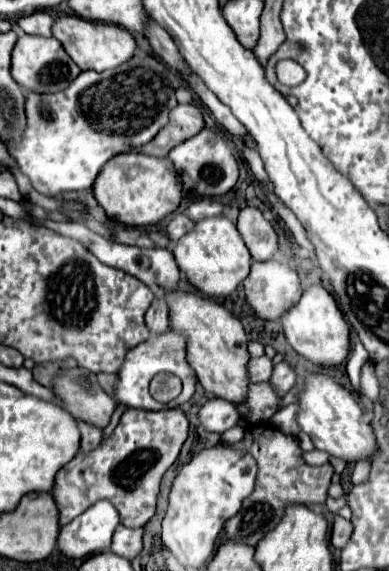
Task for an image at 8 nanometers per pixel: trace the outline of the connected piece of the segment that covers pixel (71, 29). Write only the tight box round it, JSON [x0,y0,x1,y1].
[52,16,136,72]

